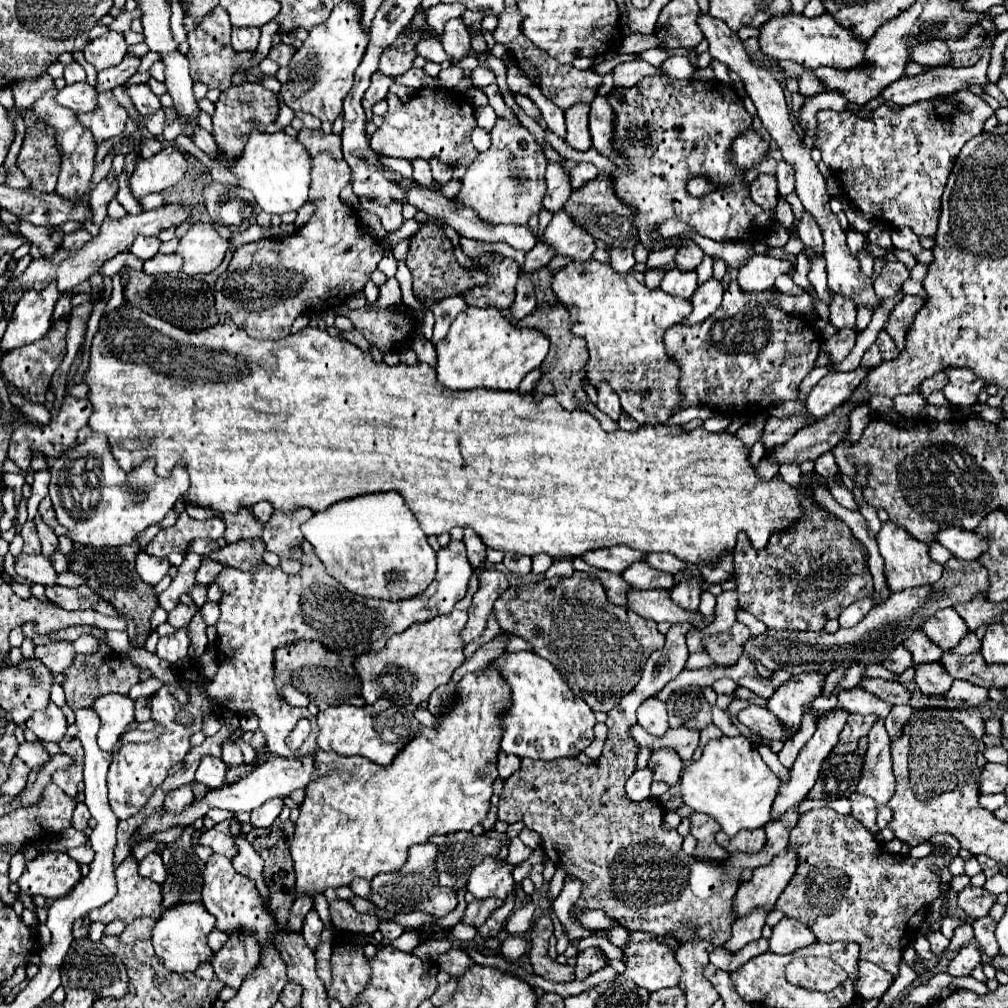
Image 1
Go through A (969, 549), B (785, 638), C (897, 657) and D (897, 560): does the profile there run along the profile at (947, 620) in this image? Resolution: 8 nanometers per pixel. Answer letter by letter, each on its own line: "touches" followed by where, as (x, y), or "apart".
A: apart
B: touches (935, 614)
C: apart
D: apart

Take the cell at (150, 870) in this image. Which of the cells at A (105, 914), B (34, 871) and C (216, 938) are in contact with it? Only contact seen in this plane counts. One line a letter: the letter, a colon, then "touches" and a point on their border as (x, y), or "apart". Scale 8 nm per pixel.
A: touches (145, 876)
B: apart
C: apart

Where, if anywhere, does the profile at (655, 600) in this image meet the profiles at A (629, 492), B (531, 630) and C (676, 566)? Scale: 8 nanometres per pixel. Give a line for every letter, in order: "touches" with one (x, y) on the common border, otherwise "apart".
A: apart
B: touches (641, 614)
C: apart

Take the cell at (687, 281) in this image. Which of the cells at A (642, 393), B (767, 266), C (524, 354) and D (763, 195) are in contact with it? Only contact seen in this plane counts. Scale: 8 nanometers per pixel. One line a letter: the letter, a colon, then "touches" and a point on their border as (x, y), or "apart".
A: touches (674, 295)
B: apart
C: apart
D: apart

